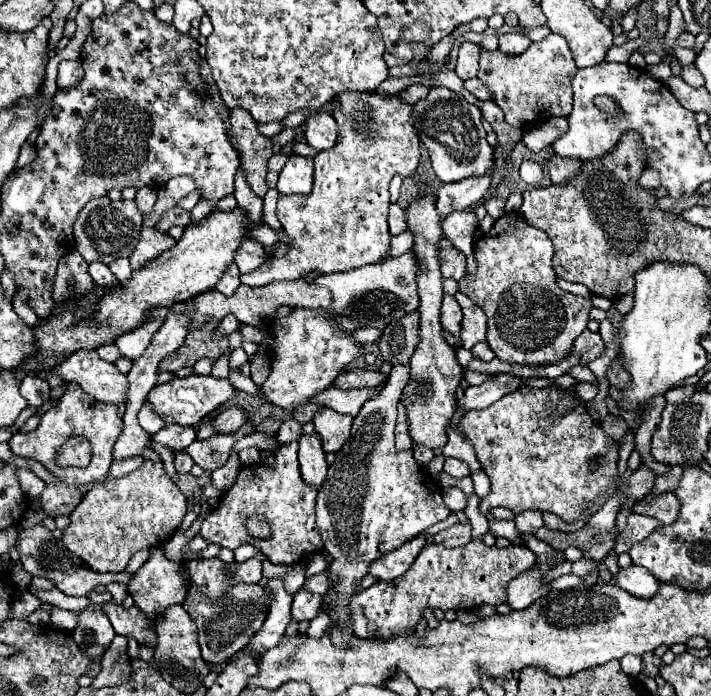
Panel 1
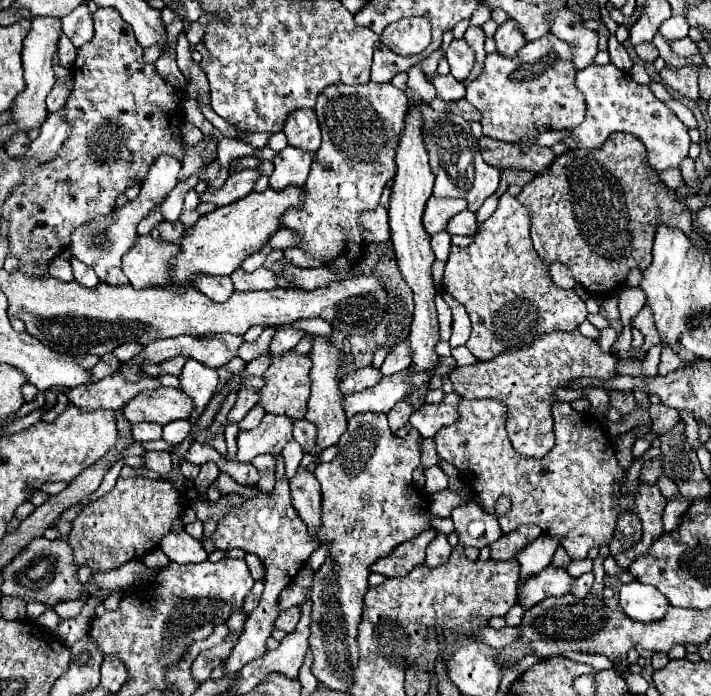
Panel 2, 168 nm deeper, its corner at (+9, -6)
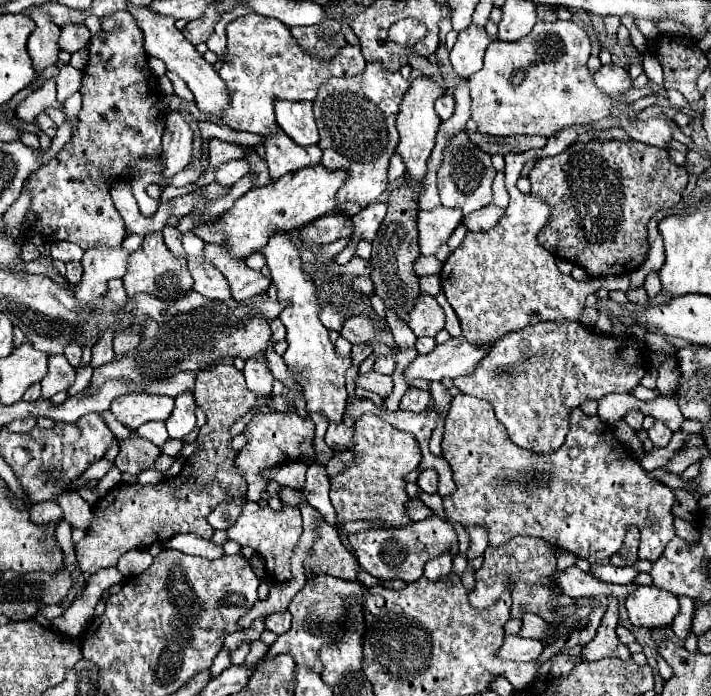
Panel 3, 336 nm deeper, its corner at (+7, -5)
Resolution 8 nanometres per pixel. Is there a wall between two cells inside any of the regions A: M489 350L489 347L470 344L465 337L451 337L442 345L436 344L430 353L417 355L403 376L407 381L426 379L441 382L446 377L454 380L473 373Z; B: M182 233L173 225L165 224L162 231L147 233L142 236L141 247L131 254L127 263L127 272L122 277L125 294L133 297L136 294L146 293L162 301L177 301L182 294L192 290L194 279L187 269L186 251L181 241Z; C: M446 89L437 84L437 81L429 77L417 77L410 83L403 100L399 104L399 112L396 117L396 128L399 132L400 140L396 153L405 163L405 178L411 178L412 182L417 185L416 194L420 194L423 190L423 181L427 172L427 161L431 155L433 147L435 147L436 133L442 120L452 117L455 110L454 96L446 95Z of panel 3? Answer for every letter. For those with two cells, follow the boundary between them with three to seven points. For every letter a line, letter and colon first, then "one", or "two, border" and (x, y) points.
A: one
B: two, border (160, 232), (165, 246), (177, 256), (185, 259)
C: two, border (444, 93), (434, 104), (436, 114), (442, 119)

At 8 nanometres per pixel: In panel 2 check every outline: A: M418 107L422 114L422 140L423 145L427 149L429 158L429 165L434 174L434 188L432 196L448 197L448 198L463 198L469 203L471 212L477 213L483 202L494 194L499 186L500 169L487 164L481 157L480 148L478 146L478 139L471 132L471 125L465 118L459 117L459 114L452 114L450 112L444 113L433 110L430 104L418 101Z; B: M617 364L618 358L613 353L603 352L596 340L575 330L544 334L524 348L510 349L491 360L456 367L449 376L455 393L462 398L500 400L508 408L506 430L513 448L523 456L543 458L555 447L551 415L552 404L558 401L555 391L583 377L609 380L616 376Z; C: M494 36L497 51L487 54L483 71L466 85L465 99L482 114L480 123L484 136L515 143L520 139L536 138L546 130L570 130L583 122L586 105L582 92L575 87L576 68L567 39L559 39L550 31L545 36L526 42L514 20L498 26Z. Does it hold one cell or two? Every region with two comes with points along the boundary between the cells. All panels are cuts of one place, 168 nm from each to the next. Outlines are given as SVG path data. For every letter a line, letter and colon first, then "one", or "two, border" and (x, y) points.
A: one
B: one
C: two, border (526, 43), (511, 57), (501, 55), (497, 51)

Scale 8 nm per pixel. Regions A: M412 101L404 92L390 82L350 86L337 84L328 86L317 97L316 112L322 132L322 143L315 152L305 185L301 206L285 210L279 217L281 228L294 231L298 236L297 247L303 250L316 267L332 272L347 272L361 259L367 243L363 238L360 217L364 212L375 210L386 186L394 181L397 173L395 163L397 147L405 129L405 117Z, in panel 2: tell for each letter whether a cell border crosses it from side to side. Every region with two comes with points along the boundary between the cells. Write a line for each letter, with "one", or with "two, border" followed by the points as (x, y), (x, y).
A: one

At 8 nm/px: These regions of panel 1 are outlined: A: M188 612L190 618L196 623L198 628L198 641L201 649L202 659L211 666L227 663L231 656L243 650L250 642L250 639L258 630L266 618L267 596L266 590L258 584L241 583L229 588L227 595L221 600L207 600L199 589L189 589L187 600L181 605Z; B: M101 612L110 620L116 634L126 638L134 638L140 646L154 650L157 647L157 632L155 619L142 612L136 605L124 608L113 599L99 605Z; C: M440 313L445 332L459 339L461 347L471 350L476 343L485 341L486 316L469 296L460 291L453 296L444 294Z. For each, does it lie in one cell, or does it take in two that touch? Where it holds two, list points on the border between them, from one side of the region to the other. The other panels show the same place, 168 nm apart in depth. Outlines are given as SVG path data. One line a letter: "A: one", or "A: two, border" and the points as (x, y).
A: one
B: one
C: two, border (453, 295), (462, 312), (459, 332), (460, 339)

